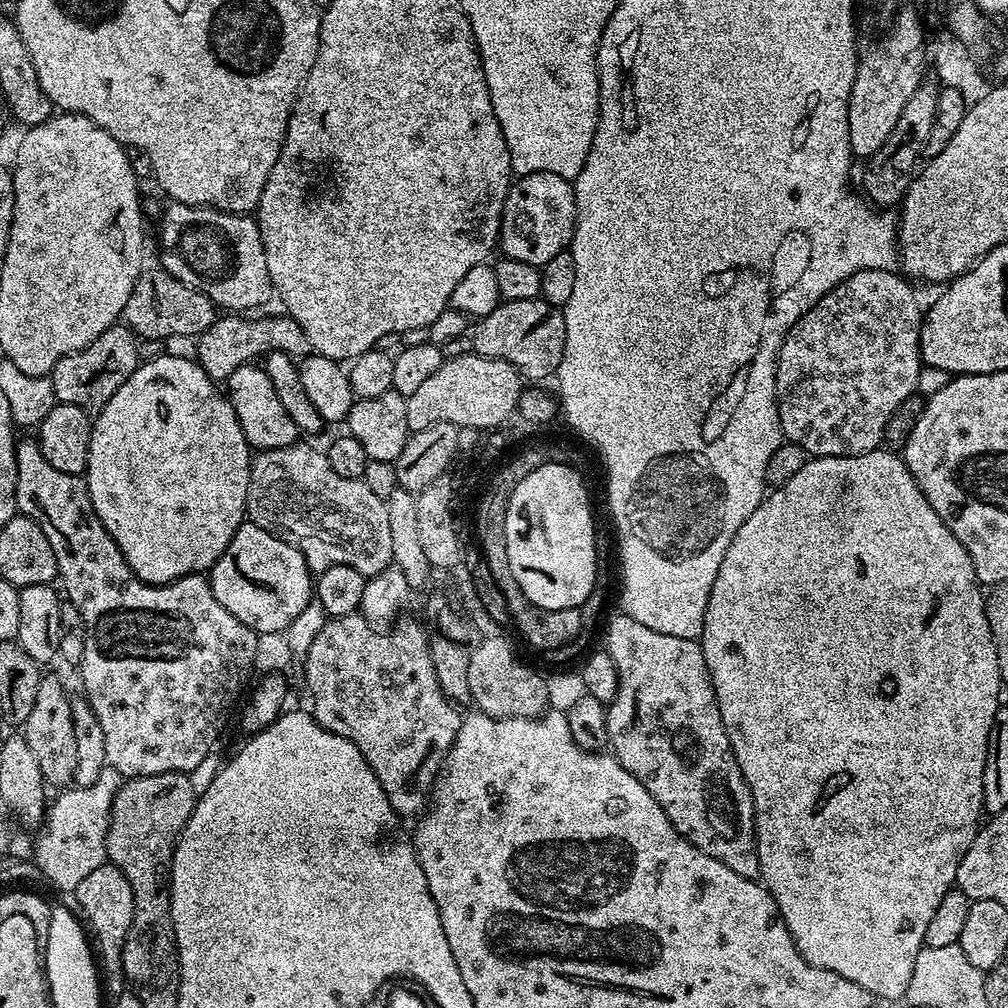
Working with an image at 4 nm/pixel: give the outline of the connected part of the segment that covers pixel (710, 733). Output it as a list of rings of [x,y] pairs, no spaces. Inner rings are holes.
[[[617,614],[604,632],[603,647],[610,654],[618,674],[618,690],[606,704],[611,755],[622,767],[630,770],[646,790],[650,790],[678,834],[685,836],[710,858],[718,858],[718,862],[730,866],[734,874],[756,880],[760,875],[756,853],[756,811],[748,784],[720,721],[712,679],[699,640],[658,634],[658,630],[650,630],[650,626],[634,622],[634,618]]]

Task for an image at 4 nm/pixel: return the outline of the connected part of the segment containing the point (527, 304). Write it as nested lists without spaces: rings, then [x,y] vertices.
[[[542,299],[534,300],[506,300],[490,314],[479,317],[470,328],[470,348],[475,355],[494,358],[502,362],[510,362],[520,372],[521,377],[528,382],[542,382],[547,378],[555,377],[558,366],[566,350],[566,322],[564,313],[552,304],[547,304]]]

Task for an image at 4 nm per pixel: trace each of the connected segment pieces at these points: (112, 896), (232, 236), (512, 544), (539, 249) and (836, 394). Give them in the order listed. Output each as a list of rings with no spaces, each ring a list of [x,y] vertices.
[[[105,862],[82,879],[74,891],[74,898],[80,903],[79,911],[90,929],[90,936],[94,941],[95,951],[98,953],[103,987],[107,995],[109,992],[109,997],[121,996],[126,991],[122,954],[134,918],[134,894],[130,890],[130,882],[126,882],[126,874],[122,874],[122,870]]]
[[[189,204],[167,205],[164,217],[160,220],[160,260],[159,267],[165,268],[178,282],[186,282],[206,298],[210,298],[217,309],[232,314],[247,313],[247,308],[256,308],[264,304],[268,296],[273,295],[270,274],[266,270],[266,254],[262,246],[260,228],[255,219],[248,214],[220,212],[216,208],[203,208]]]
[[[546,463],[530,470],[514,494],[506,510],[506,558],[514,582],[534,602],[546,610],[579,609],[592,596],[596,588],[596,520],[592,517],[592,500],[584,480],[572,469],[571,463]]]
[[[535,172],[513,179],[504,203],[504,215],[500,217],[498,248],[507,259],[542,266],[554,258],[554,254],[565,251],[576,228],[576,193],[573,185],[558,174]]]
[[[862,270],[853,276],[845,278],[841,284],[836,285],[820,301],[815,304],[806,315],[801,316],[795,326],[786,334],[776,359],[776,405],[780,411],[780,425],[784,431],[787,443],[797,444],[809,457],[818,456],[857,456],[873,452],[881,447],[886,422],[890,422],[890,414],[906,402],[908,396],[916,392],[916,383],[922,367],[920,358],[920,325],[922,323],[922,304],[916,301],[916,292],[911,288],[903,275],[892,270]]]

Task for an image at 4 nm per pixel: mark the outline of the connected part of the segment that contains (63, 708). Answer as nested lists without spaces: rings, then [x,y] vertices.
[[[41,675],[38,699],[30,710],[30,718],[22,725],[24,741],[30,746],[45,781],[52,780],[59,786],[71,785],[74,781],[74,766],[77,765],[76,743],[74,742],[74,718],[72,700],[64,689],[64,684],[56,676]]]

